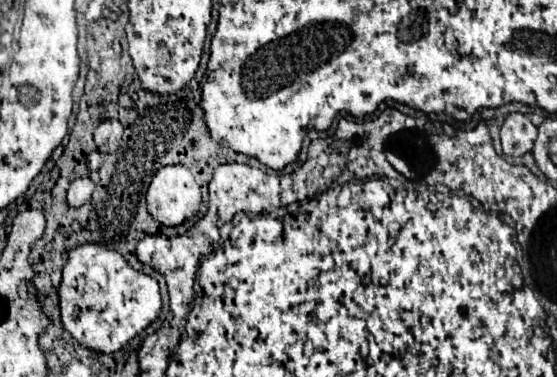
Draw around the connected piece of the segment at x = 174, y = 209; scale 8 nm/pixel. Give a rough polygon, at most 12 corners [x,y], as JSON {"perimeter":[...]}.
{"perimeter":[[182,164],[156,172],[146,202],[160,224],[200,210],[202,194]]}

